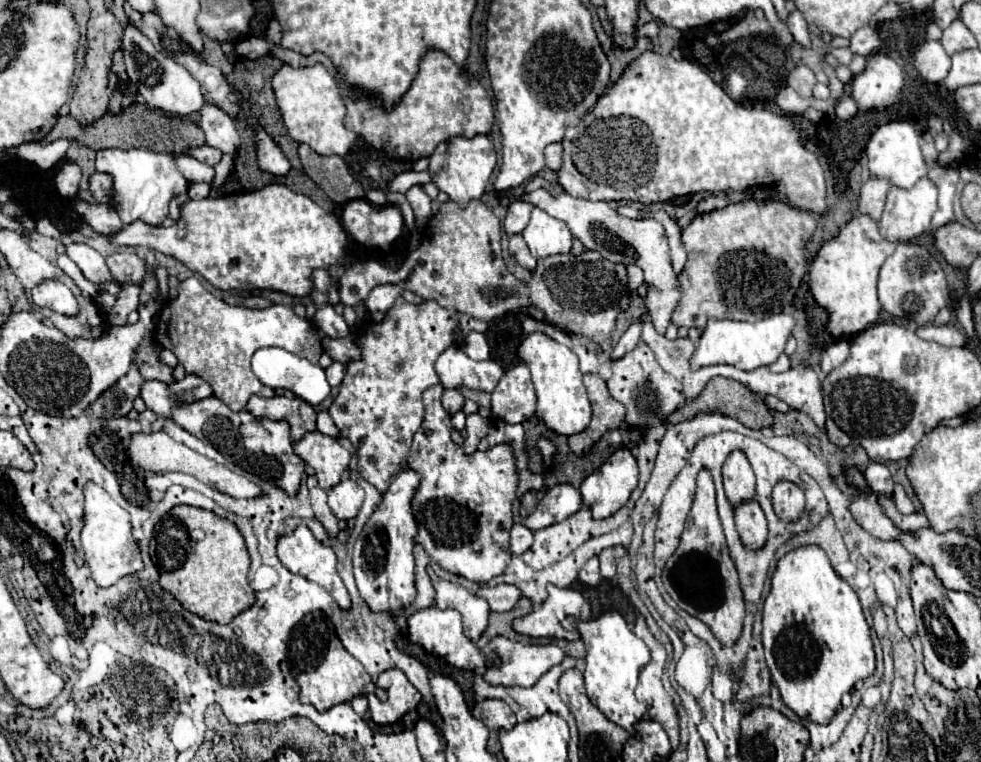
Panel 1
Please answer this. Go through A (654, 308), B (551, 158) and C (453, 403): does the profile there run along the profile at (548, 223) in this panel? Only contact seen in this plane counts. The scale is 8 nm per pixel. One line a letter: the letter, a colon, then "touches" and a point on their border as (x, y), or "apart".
A: touches (557, 218)
B: apart
C: apart

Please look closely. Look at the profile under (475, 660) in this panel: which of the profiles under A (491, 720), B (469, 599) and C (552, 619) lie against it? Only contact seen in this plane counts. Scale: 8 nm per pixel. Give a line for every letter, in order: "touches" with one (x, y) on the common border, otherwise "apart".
A: apart
B: touches (461, 620)
C: apart

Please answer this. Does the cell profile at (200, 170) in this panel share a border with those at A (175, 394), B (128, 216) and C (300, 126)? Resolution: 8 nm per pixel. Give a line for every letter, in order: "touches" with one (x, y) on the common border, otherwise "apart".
A: apart
B: touches (180, 171)
C: apart

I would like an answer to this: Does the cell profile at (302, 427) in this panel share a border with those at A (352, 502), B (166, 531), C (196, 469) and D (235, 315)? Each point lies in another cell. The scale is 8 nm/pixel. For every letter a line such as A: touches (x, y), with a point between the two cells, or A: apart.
A: apart
B: apart
C: apart
D: touches (258, 395)

